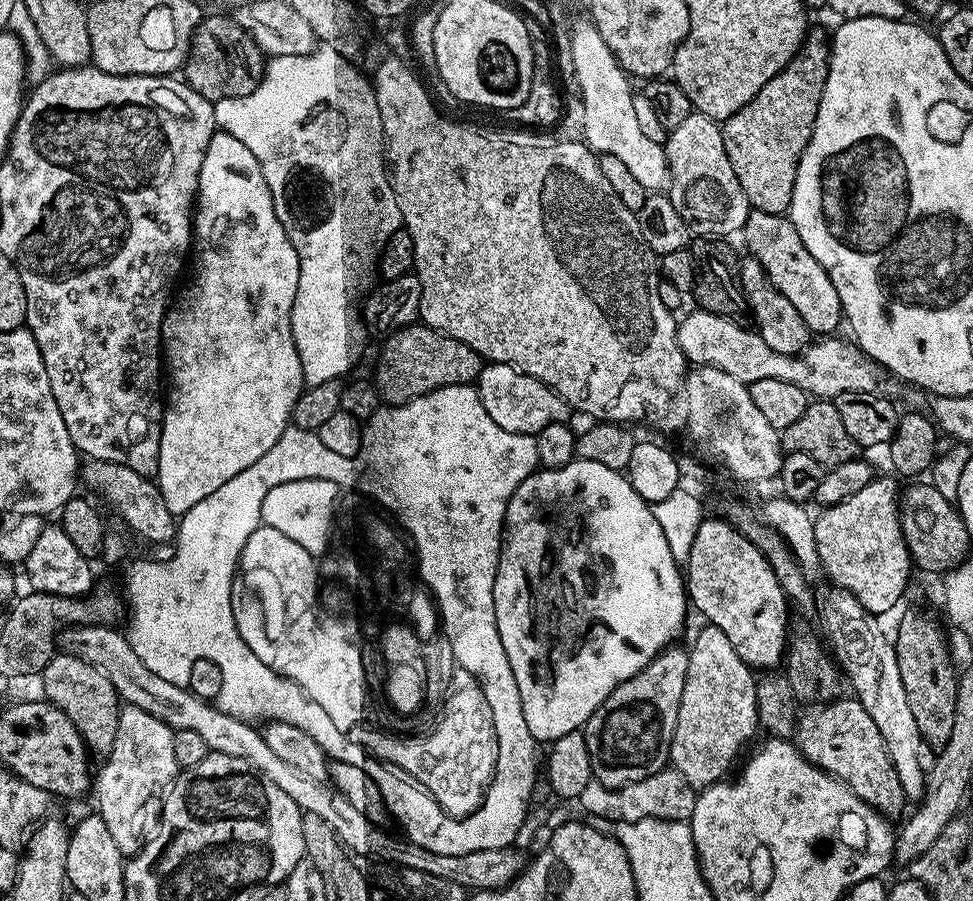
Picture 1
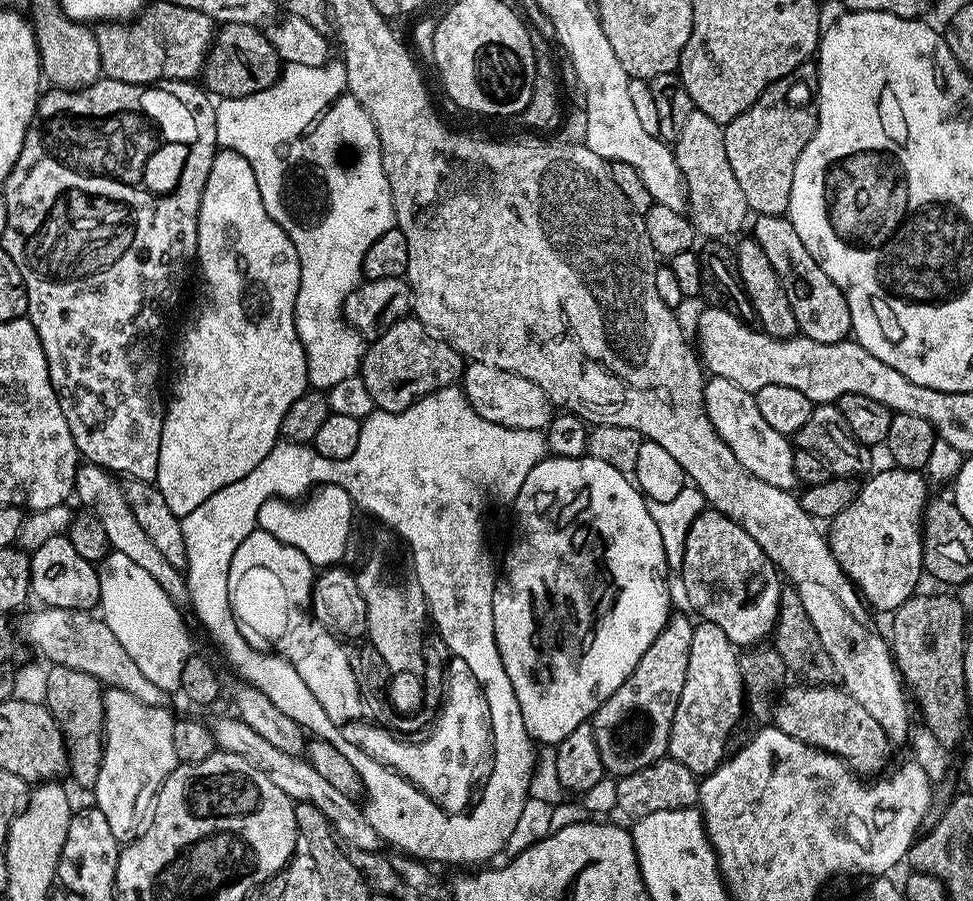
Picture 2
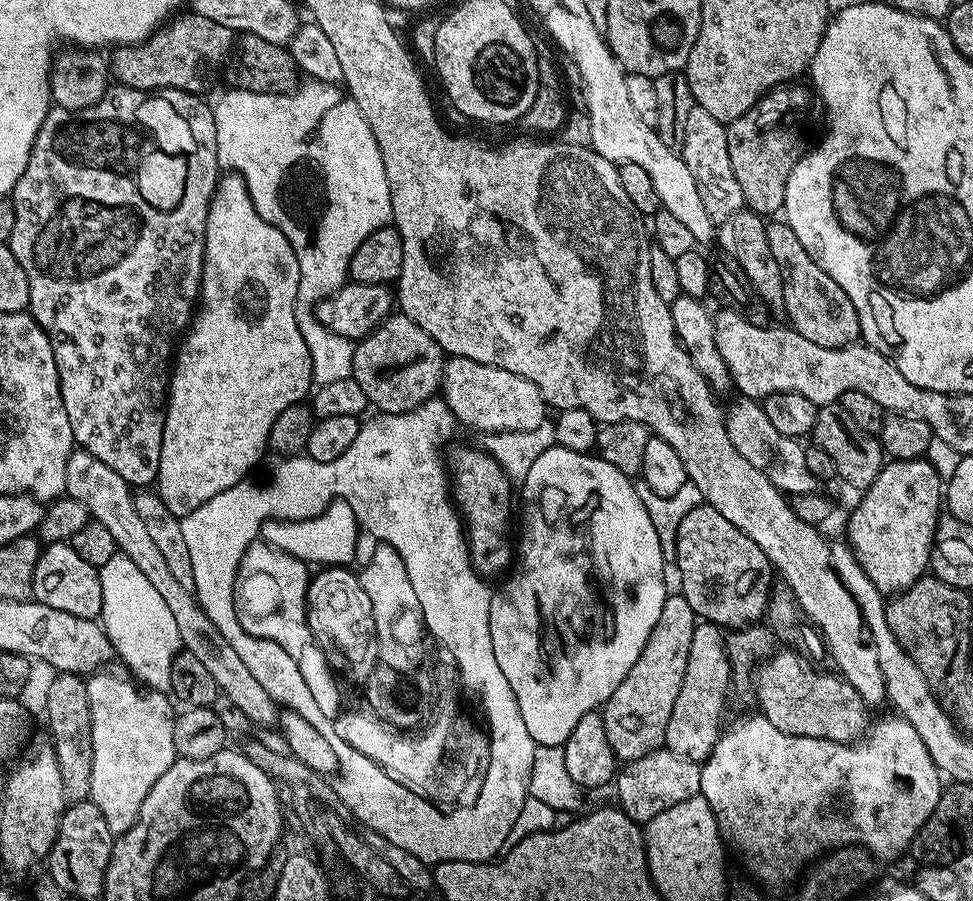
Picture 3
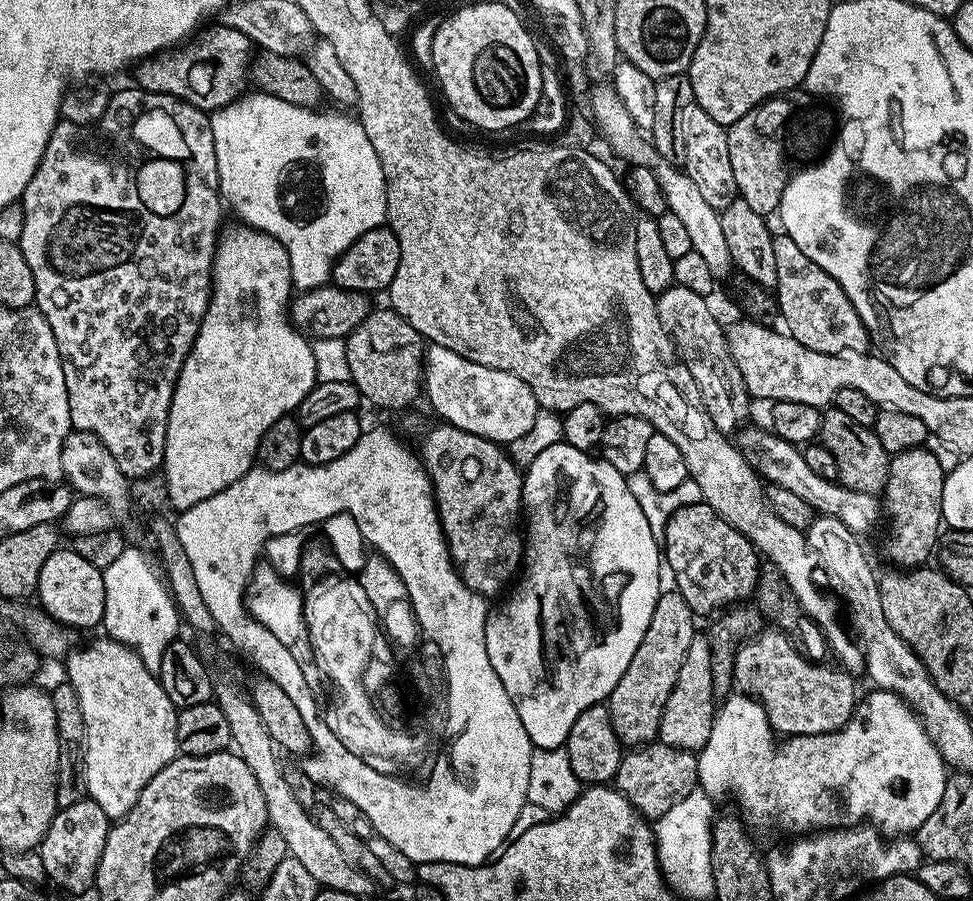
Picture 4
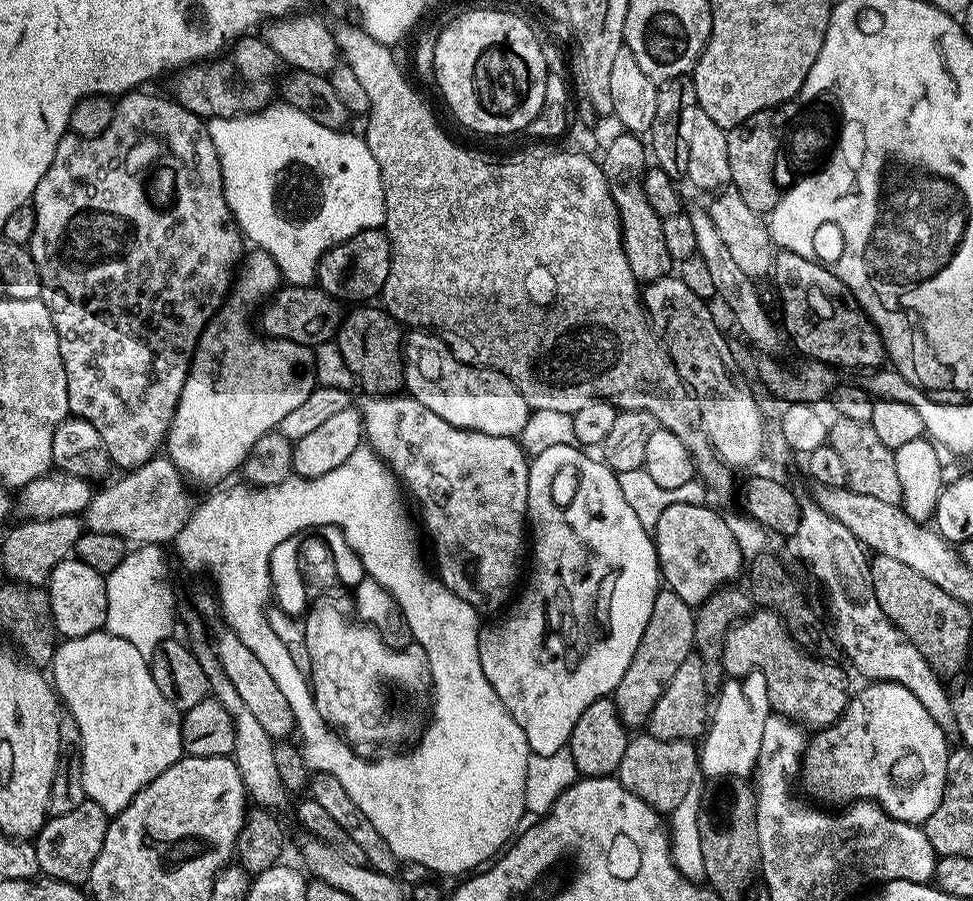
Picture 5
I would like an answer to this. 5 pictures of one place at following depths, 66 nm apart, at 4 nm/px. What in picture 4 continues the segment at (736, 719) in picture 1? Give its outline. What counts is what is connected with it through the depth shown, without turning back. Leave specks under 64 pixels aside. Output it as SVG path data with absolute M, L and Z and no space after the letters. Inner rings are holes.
M698 634L690 642L690 650L686 650L686 662L682 662L678 682L674 682L674 690L670 690L666 698L666 706L662 710L659 743L685 748L687 752L695 753L699 753L700 749L706 746L718 707L716 692L712 689L716 684L712 667L714 667L712 646L708 643L707 635Z

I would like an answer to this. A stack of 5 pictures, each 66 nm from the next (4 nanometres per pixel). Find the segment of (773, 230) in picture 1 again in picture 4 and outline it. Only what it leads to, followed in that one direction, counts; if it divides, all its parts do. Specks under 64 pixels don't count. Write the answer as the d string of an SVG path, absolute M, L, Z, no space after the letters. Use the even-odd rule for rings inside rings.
M783 234L773 235L774 259L778 265L778 282L774 295L779 304L779 319L786 329L802 346L818 350L818 354L842 354L843 352L867 352L870 337L858 310L846 298L846 290L826 270L822 270L798 246L794 238Z

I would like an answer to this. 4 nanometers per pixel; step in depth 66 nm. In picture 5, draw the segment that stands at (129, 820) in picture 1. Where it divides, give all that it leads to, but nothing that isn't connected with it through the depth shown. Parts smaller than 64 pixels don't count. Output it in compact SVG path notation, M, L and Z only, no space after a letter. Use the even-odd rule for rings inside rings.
M107 630L91 632L82 638L61 639L52 655L50 680L56 695L80 728L80 761L82 786L87 799L93 800L102 810L115 814L126 810L132 799L158 774L162 774L185 755L180 729L181 713L158 690L152 677L149 657L138 654L126 638L118 638Z

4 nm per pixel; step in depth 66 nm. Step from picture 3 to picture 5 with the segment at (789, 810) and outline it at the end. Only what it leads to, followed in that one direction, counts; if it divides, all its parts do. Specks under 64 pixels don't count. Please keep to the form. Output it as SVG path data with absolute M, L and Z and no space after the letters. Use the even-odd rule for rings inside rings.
M749 670L739 678L725 679L720 693L715 693L714 707L706 731L699 745L700 771L706 777L736 776L751 777L756 770L758 750L762 746L762 726L766 726L766 718L770 715L766 678L755 670ZM893 681L863 686L834 723L807 741L802 757L804 786L828 806L871 800L895 820L923 825L942 802L949 737L905 686Z

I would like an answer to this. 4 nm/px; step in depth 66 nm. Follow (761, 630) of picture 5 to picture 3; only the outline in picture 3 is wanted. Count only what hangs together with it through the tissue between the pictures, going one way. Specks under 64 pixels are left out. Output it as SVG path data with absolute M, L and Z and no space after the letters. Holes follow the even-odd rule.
M780 650L757 667L754 673L754 697L760 703L759 711L778 730L791 736L812 736L815 740L833 740L839 744L851 744L865 735L869 727L869 709L864 699L846 682L843 676L828 672L815 672L806 663L805 657L795 650Z

